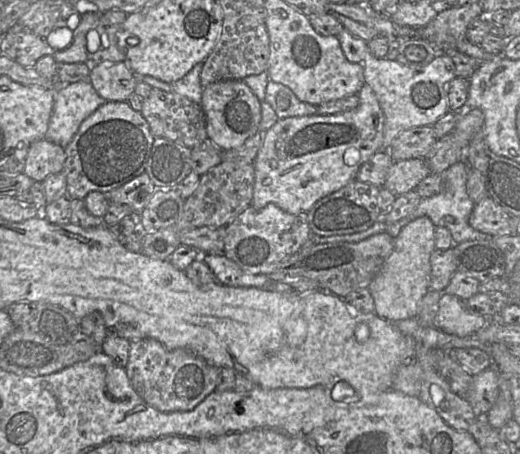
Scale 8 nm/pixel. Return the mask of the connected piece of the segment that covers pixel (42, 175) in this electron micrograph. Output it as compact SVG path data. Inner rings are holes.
M46 138L33 142L24 160L23 174L36 182L63 171L66 154L64 148Z

